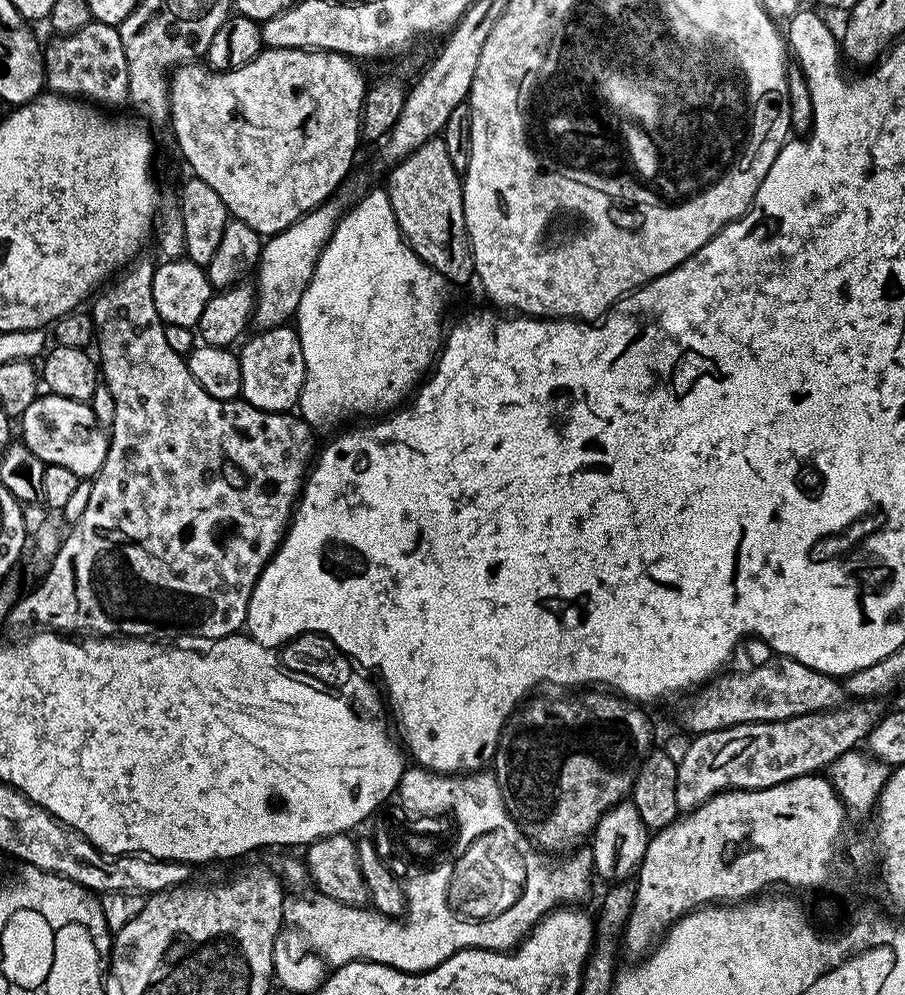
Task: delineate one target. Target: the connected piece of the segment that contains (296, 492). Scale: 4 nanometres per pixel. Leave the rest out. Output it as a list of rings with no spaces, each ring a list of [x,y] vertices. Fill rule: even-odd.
[[[140,254],[91,301],[93,304],[92,308],[90,307],[90,315],[92,324],[96,328],[94,348],[100,351],[98,372],[102,377],[103,387],[108,389],[110,398],[114,398],[114,422],[110,426],[108,453],[99,472],[91,481],[92,489],[86,510],[61,539],[60,548],[56,555],[51,557],[49,564],[52,565],[49,566],[48,573],[41,578],[40,585],[29,596],[22,598],[20,596],[13,603],[10,613],[11,623],[28,624],[33,620],[41,629],[61,634],[95,634],[120,638],[201,636],[204,642],[211,642],[221,640],[223,636],[235,636],[248,623],[250,598],[262,570],[284,541],[288,522],[292,519],[292,510],[300,498],[300,490],[318,452],[318,443],[316,444],[315,438],[312,437],[314,429],[296,414],[267,412],[250,406],[243,398],[219,400],[206,394],[206,390],[198,386],[194,374],[190,374],[187,359],[170,350],[166,343],[163,333],[165,323],[154,306],[152,283],[155,273],[154,260],[146,254]]]

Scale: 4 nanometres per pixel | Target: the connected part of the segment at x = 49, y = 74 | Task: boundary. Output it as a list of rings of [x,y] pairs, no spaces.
[[[92,19],[86,26],[82,26],[82,30],[74,30],[74,34],[56,34],[51,38],[53,40],[49,44],[45,43],[42,48],[44,82],[49,93],[79,98],[109,109],[129,103],[126,53],[122,48],[117,25],[103,24]]]

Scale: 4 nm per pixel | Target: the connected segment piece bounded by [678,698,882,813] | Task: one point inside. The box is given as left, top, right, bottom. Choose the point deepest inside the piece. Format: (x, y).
(760, 755)

